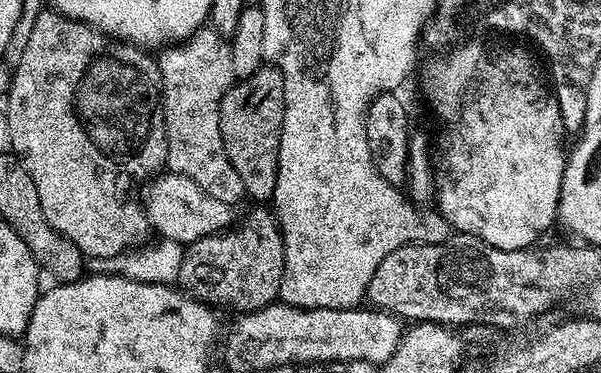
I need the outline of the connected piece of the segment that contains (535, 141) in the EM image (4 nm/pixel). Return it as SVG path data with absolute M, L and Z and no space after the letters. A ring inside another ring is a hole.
M468 42L451 47L445 54L431 55L434 57L422 68L422 92L426 95L431 110L438 115L439 122L446 127L446 133L438 140L438 156L436 152L436 159L432 164L436 204L438 200L437 211L448 221L455 233L463 236L475 236L488 246L496 246L500 250L529 249L531 245L537 245L543 239L541 238L542 232L548 231L558 220L558 199L568 155L568 140L566 144L568 133L562 121L558 99L554 96L540 64L540 69L538 69L538 64L534 61L535 53L529 47L526 47L527 49L481 48L480 45L474 43L478 42Z

